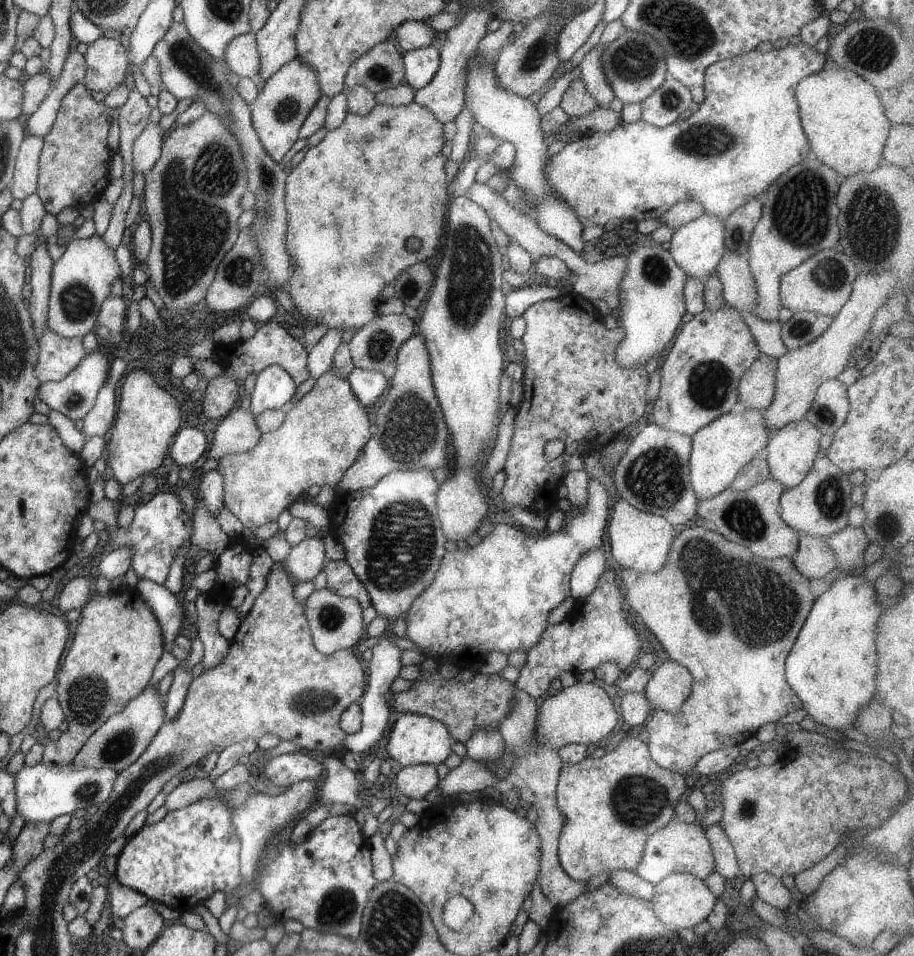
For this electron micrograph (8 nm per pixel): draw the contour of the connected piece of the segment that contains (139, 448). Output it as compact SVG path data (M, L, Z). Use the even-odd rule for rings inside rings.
M133 369L126 376L123 374L119 405L116 406L112 426L106 435L103 456L113 471L112 478L115 482L124 485L140 474L157 468L163 462L169 442L178 431L179 424L181 414L177 402L166 390L157 386L151 375L143 369Z

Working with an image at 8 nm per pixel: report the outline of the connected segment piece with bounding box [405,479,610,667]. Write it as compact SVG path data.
M597 479L589 480L587 502L559 532L548 532L547 536L535 538L533 534L523 534L511 526L494 523L492 531L476 546L447 552L441 558L433 582L415 597L405 614L406 638L439 666L445 662L462 667L478 666L485 654L492 650L506 655L514 650L528 652L545 627L561 612L561 600L570 596L569 579L577 559L588 550L601 546L610 509L606 490L607 487Z

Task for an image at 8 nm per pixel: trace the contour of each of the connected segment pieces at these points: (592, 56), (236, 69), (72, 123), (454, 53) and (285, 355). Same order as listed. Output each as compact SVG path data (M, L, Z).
M607 45L598 48L592 47L577 65L580 79L583 81L587 92L595 99L596 105L601 106L601 108L607 108L607 104L614 98L611 87L604 77L600 61L601 53Z
M254 33L234 36L225 47L223 62L227 72L233 71L239 77L255 76L260 62Z
M77 83L61 98L51 130L42 137L38 156L35 194L49 214L56 216L68 206L80 209L102 195L109 180L107 168L111 157L105 141L110 124L109 111L109 107L90 97L82 83Z
M475 7L464 12L463 18L444 33L440 42L440 61L433 78L420 89L415 91L412 98L416 104L427 108L437 122L443 124L453 121L464 108L464 80L467 76L467 67L474 59L477 43L486 35L486 24L491 20L491 14L486 7Z
M273 322L258 326L256 329L255 334L248 340L240 341L235 346L217 346L217 349L214 349L212 354L220 360L218 364L222 367L222 372L208 381L205 398L200 403L200 411L208 419L221 420L231 411L239 399L238 388L250 373L257 375L267 366L276 365L287 372L296 386L310 376L306 366L308 352L300 340L292 338L279 324Z

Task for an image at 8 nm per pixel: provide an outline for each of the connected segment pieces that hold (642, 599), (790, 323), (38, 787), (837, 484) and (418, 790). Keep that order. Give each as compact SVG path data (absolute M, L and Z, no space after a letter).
M694 526L695 528L687 528L675 536L669 547L666 561L659 570L652 573L640 573L633 569L623 569L620 567L615 574L617 576L617 584L624 596L626 608L631 608L637 616L640 616L646 628L651 630L653 636L660 642L663 650L667 652L669 660L684 666L692 676L690 694L680 706L678 712L668 713L661 709L653 709L647 720L643 722L641 728L637 731L645 740L652 761L657 766L680 775L685 774L687 770L693 769L695 763L704 754L717 749L739 745L747 738L754 736L759 726L767 724L767 722L776 723L781 719L781 716L802 708L801 701L785 682L783 660L785 660L787 652L791 650L793 640L795 640L795 636L797 636L801 625L805 622L805 617L809 614L811 605L817 597L814 592L809 591L808 578L799 574L799 571L790 559L785 557L764 559L755 556L744 546L729 542L717 532Z
M794 312L785 322L781 322L781 340L788 349L796 349L818 337L833 320L832 316L819 313Z
M25 763L19 772L14 774L14 793L16 811L25 818L25 822L51 822L61 814L85 814L101 804L111 792L113 781L119 771L112 768L101 767L74 767L73 765L44 765Z
M826 456L816 458L805 478L781 493L778 504L781 520L799 533L810 534L820 539L841 530L848 524L848 512L854 505L849 497L852 485L847 479L848 475L841 472Z
M430 764L401 767L396 776L396 787L410 799L421 799L438 786L436 766Z

